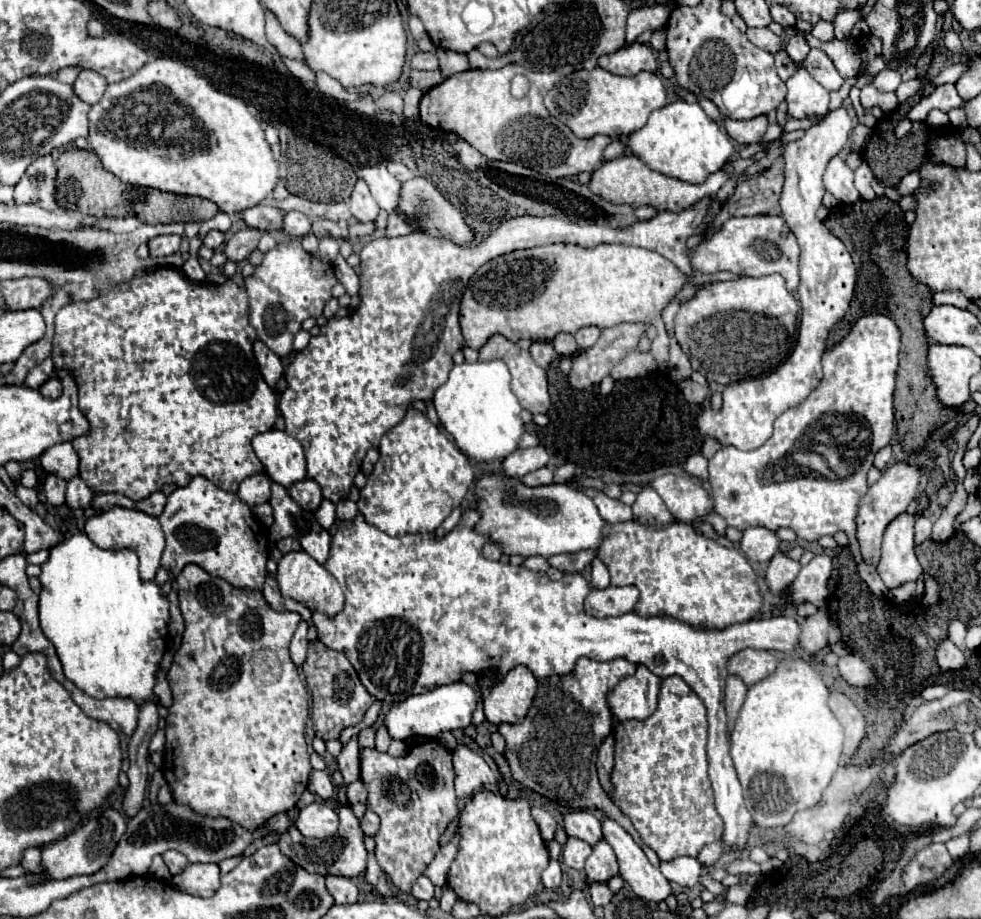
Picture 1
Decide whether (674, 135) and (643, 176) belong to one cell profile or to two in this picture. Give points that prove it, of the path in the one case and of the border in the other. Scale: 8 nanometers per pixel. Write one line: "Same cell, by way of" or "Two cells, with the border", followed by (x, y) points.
Two cells, with the border (630, 153), (641, 158), (652, 170), (657, 170), (666, 176), (671, 176), (690, 184), (703, 184), (710, 177), (710, 174), (718, 173), (726, 168)

